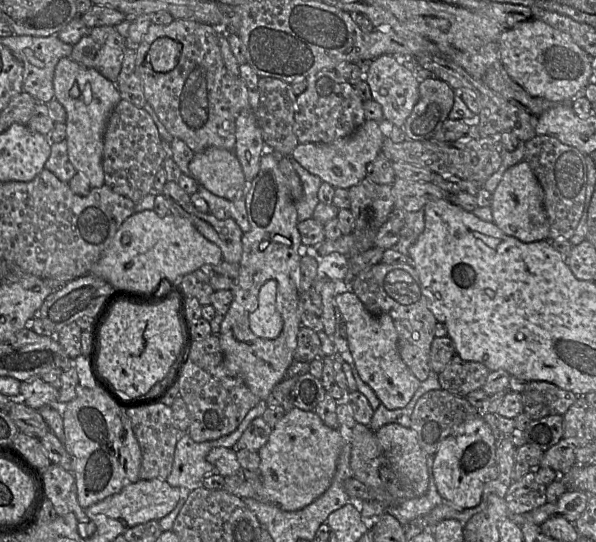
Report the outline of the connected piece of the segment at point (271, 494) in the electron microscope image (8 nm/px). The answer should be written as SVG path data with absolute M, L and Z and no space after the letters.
M294 407L279 420L268 442L258 451L260 487L253 487L241 470L236 475L225 477L222 489L240 498L253 498L276 505L284 511L300 510L329 488L343 446L344 440L339 429L325 425L315 411Z

